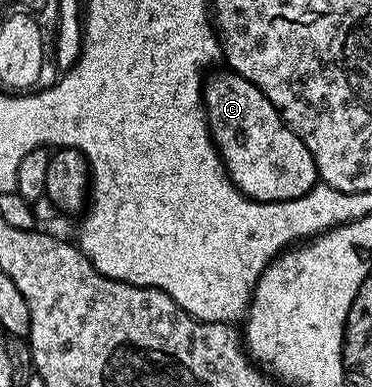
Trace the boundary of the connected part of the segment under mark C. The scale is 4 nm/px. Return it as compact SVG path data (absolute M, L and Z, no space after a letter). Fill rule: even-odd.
M230 70L222 71L212 80L210 77L204 83L203 106L207 110L207 124L211 128L211 139L215 141L231 181L253 200L277 202L301 198L301 194L309 191L319 180L319 171L315 168L313 154L309 154L305 142L301 142L301 138L297 138L297 134L289 130L289 126L281 118L273 102L265 98L265 94L256 84Z

